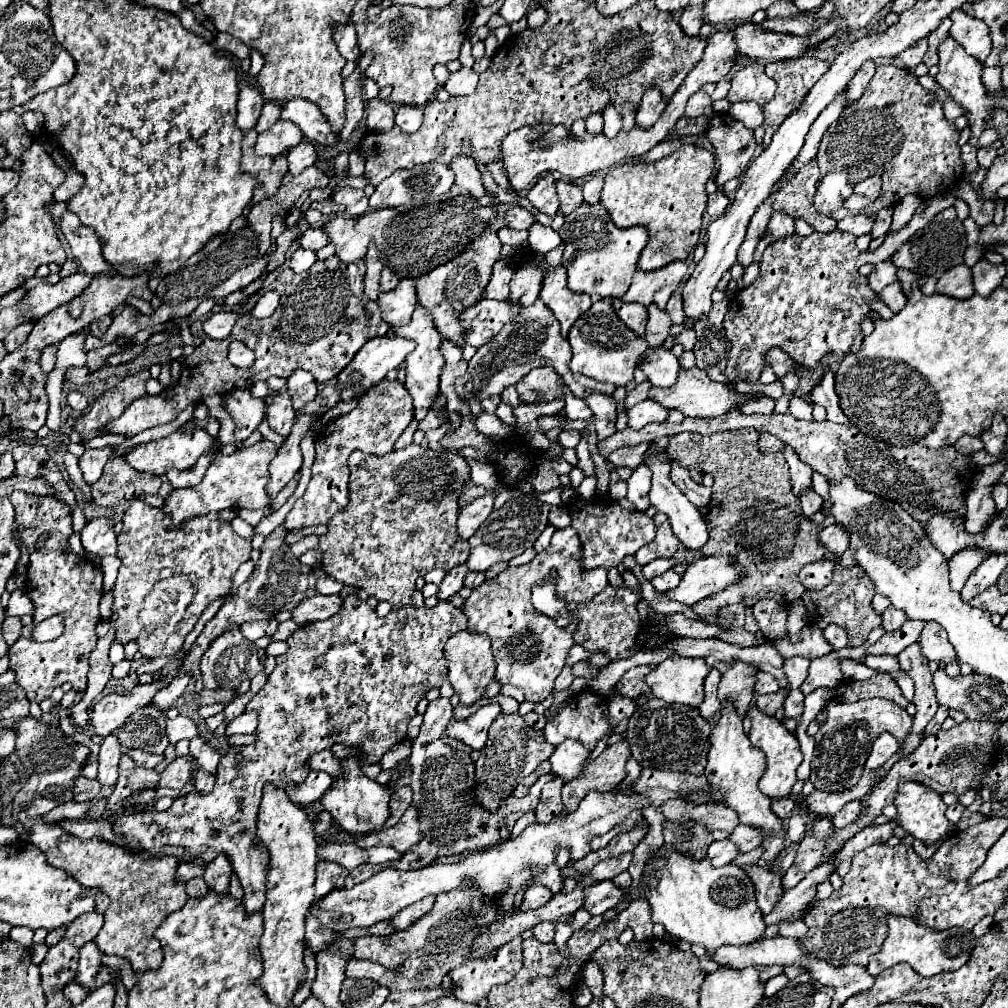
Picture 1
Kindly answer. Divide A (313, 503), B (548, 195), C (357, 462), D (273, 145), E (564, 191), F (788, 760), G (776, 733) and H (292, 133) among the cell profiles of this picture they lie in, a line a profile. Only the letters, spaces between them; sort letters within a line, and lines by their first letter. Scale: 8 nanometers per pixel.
A
B
C
D H
E
F G

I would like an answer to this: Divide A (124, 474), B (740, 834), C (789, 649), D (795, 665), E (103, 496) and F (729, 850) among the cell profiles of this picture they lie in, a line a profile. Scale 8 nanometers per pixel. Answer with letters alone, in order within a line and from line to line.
A E
B
C
D
F

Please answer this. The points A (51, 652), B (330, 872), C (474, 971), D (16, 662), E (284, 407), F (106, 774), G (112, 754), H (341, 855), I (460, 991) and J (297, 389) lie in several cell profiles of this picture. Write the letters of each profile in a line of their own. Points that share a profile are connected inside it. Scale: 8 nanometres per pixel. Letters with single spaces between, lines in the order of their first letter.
A D
B
C I
E
F G
H
J

